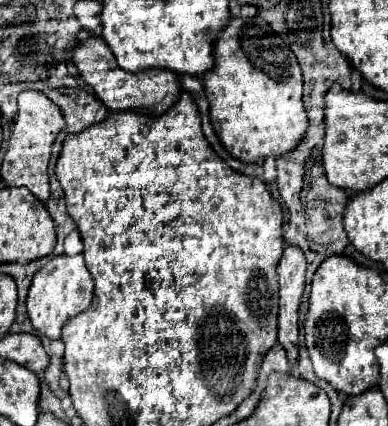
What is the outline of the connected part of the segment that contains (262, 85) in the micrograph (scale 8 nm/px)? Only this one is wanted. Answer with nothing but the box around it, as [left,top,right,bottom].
[203,18,307,164]

